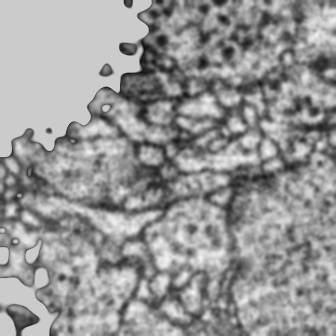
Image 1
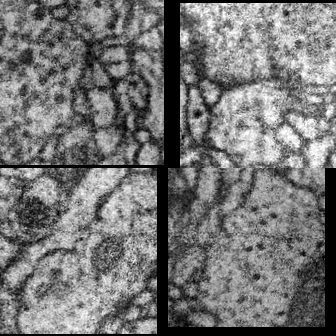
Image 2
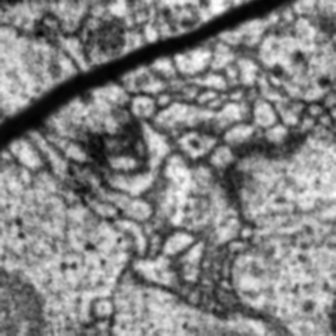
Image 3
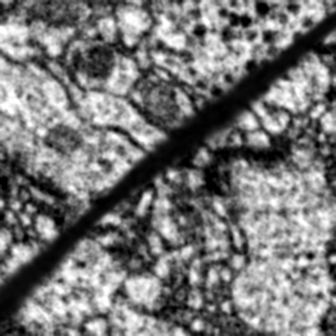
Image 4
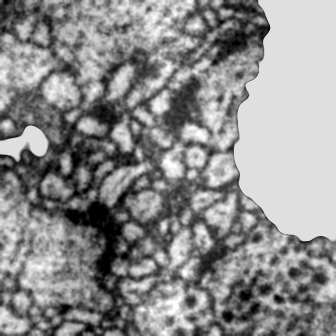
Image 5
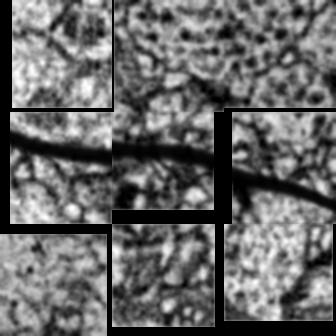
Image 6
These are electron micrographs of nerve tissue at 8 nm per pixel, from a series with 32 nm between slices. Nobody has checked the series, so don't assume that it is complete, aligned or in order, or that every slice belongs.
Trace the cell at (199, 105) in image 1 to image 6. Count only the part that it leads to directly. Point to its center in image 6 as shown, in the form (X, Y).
(171, 106)

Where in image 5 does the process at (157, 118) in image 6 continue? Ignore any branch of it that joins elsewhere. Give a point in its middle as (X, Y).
(202, 198)

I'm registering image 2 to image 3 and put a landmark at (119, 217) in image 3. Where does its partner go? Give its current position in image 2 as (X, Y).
(238, 183)

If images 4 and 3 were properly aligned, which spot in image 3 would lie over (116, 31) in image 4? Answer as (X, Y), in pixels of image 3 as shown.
(126, 4)

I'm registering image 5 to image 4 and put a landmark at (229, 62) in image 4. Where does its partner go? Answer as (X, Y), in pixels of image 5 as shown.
(271, 263)

